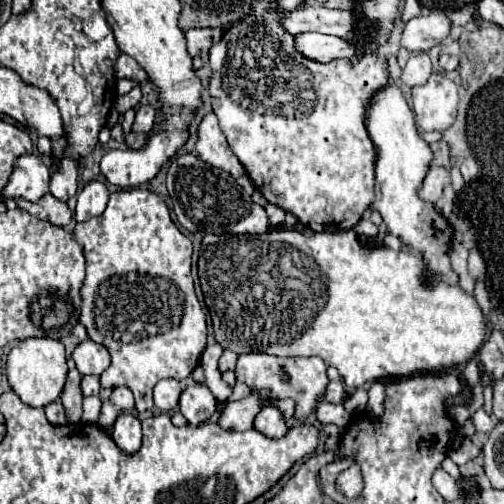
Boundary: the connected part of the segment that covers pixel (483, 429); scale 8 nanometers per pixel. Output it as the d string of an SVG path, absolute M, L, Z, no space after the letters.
M478 409L474 415L472 415L472 423L476 427L476 431L480 435L490 435L490 431L494 429L494 419L484 411L484 409Z

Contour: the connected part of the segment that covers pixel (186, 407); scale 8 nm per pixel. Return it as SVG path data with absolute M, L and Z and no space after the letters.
M202 385L186 387L178 403L180 413L188 419L190 425L206 423L216 413L216 407L218 407L216 397L210 393L208 387L202 387Z

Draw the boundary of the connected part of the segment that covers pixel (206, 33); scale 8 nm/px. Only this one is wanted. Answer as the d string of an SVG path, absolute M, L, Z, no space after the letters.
M216 27L216 29L188 29L186 41L188 41L188 53L192 57L206 55L214 43L222 39L222 33L228 27Z

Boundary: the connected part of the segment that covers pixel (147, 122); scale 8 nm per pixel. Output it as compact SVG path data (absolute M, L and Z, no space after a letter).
M142 105L136 111L136 119L134 119L134 125L132 125L132 133L150 133L150 129L154 125L154 117L156 117L156 111L150 105Z

